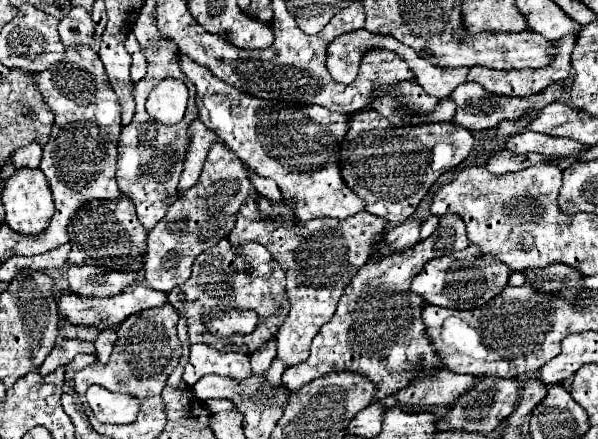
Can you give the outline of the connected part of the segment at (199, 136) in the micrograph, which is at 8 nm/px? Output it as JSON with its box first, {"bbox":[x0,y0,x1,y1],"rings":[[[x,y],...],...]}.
{"bbox":[177,118,219,196],"rings":[[[199,118],[189,124],[189,148],[187,148],[183,172],[181,172],[179,186],[177,186],[177,192],[181,196],[197,182],[209,150],[217,142],[219,142],[219,138],[215,136],[215,132],[211,132]]]}

